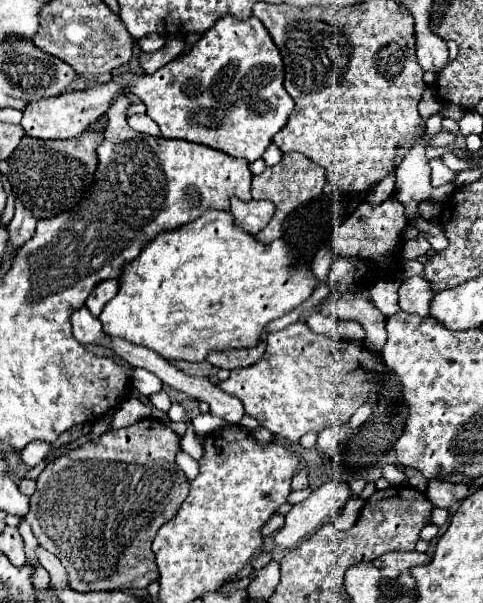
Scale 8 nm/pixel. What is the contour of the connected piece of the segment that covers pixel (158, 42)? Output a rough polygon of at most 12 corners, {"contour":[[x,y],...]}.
{"contour":[[158,33],[140,39],[142,51],[158,51],[166,39]]}

